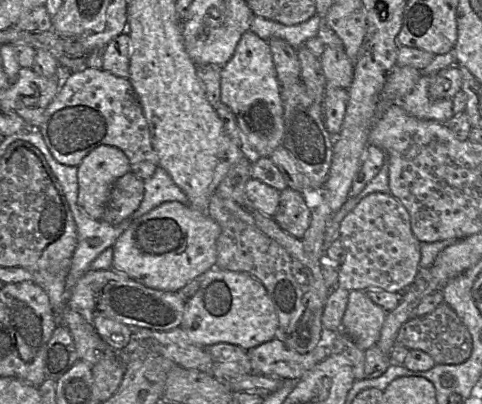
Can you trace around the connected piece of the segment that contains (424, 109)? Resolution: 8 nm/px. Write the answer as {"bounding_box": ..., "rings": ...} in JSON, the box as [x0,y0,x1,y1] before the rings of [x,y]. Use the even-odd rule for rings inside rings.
{"bounding_box":[401,76,453,123],"rings":[[[421,76],[414,89],[401,101],[410,115],[423,120],[446,123],[453,117],[452,99],[431,100],[428,89],[433,76]]]}

